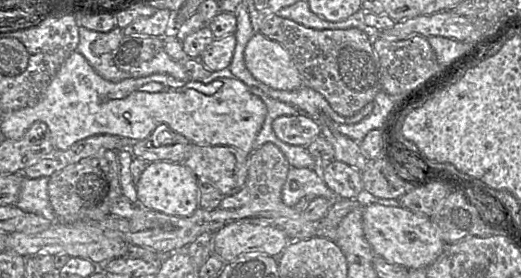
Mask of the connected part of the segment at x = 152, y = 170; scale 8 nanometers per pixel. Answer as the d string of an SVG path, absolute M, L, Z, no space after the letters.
M149 162L135 184L137 202L145 209L176 217L192 215L198 208L197 176L183 163Z

